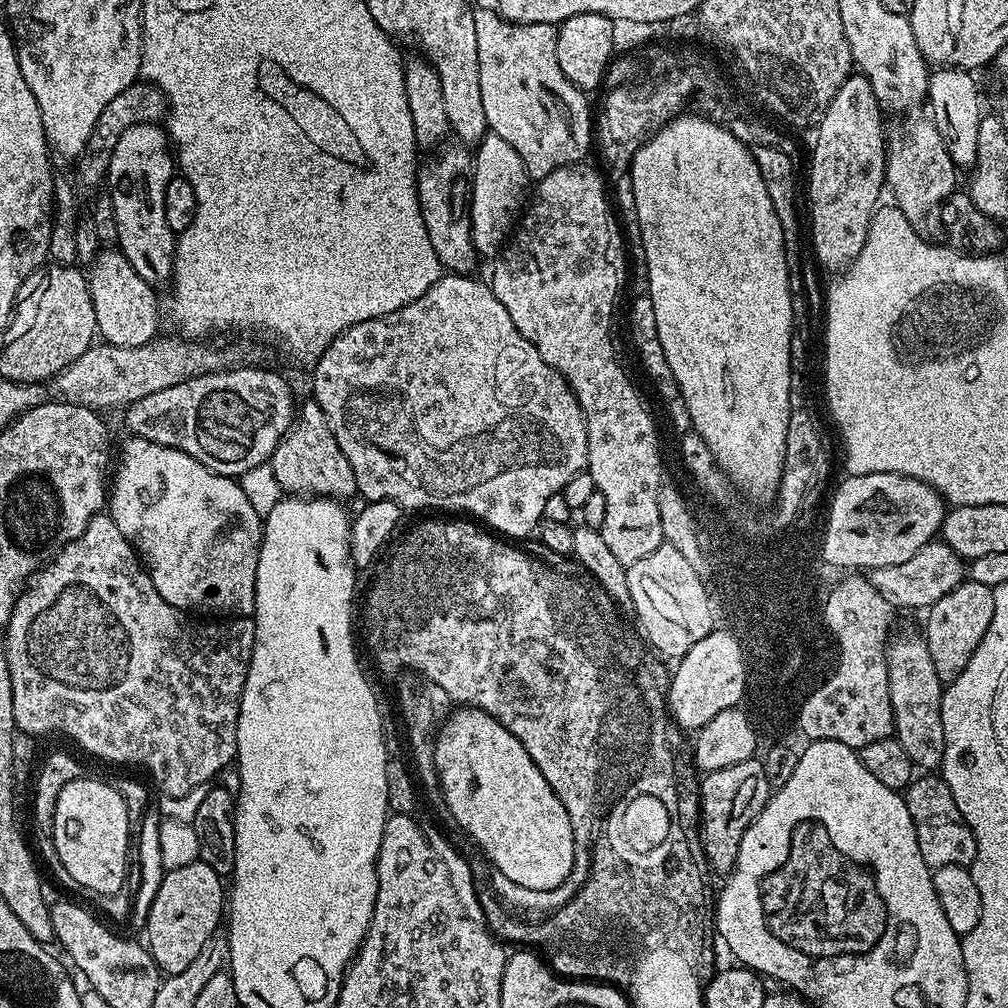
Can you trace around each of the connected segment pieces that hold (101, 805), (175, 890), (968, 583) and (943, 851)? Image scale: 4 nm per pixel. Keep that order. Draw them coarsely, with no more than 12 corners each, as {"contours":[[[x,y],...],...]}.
{"contours":[[[81,778],[58,794],[54,850],[97,897],[130,876],[126,805]],[[201,860],[165,872],[146,947],[186,970],[221,927],[225,881]],[[965,579],[927,609],[942,682],[966,670],[994,618],[994,594]],[[939,775],[903,798],[929,868],[968,868],[972,828]]]}

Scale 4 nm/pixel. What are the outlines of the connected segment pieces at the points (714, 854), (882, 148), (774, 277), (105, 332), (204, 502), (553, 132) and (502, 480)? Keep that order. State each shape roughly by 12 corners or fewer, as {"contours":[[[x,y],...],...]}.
{"contours":[[[753,758],[700,780],[700,844],[721,874],[768,804]],[[853,74],[814,128],[812,252],[832,272],[886,188],[880,99]],[[748,147],[634,154],[658,342],[749,501],[783,474],[784,235]],[[119,247],[87,269],[99,339],[140,348],[157,339],[157,289]],[[144,436],[106,508],[170,606],[256,611],[262,518]],[[474,11],[489,133],[533,181],[578,164],[594,112],[555,24]],[[491,283],[332,337],[365,501],[533,535],[588,424]]]}

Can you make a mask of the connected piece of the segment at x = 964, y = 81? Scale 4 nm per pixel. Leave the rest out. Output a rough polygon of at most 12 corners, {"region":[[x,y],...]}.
{"region":[[937,67],[927,107],[957,169],[976,162],[980,88]]}

